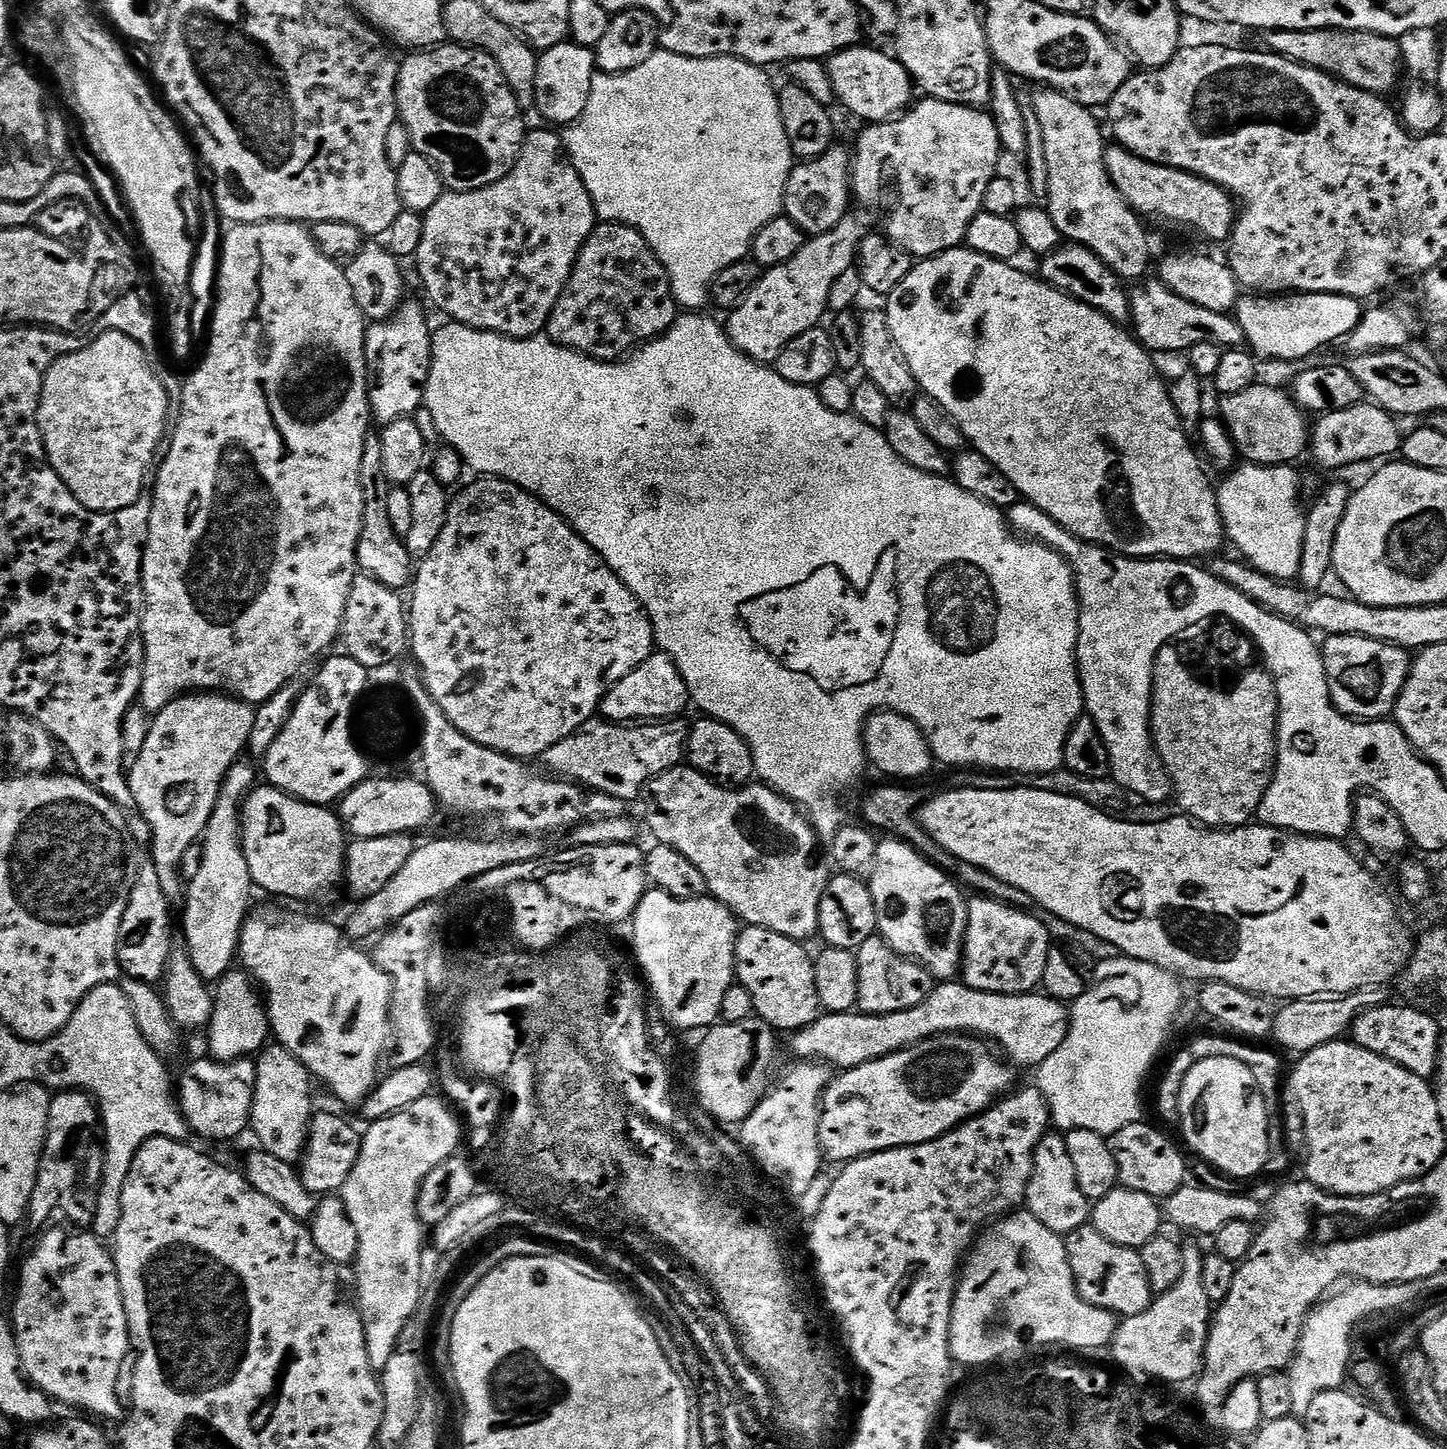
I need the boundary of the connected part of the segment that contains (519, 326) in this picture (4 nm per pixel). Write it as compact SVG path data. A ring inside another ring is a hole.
M547 127L544 128L536 128L527 133L524 138L524 145L522 146L522 150L520 151L520 157L516 159L516 165L510 170L510 174L506 174L506 178L502 178L498 182L494 182L490 186L486 186L482 190L470 190L469 192L454 192L451 190L445 191L444 196L442 198L438 198L438 202L434 202L434 206L430 206L430 210L426 213L423 213L424 218L424 227L422 229L422 240L418 245L418 250L414 257L414 263L416 263L416 268L420 271L420 280L424 283L424 292L429 296L430 299L433 300L434 303L437 304L438 307L441 308L442 311L445 312L447 319L449 321L455 322L457 324L465 324L466 326L470 326L471 328L480 328L483 332L497 332L498 334L502 334L503 336L513 336L516 340L525 340L526 338L530 338L531 336L539 336L541 333L547 329L548 319L550 318L550 314L554 310L554 306L558 302L558 298L562 294L562 290L564 287L568 285L568 279L572 277L572 271L574 270L574 266L576 265L576 260L580 256L580 251L583 250L584 244L590 238L590 234L593 230L596 229L598 223L598 217L596 215L596 207L594 206L594 202L590 198L590 194L586 190L586 186L582 182L582 178L578 174L578 170L572 165L572 161L569 160L567 152L564 151L564 141L561 139L559 135L556 136L549 130Z

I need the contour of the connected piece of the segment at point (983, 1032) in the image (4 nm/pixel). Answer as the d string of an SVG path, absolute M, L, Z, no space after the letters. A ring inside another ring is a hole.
M940 982L933 987L931 994L922 1003L910 1010L898 1010L894 1014L878 1014L877 1016L869 1016L867 1012L859 1010L822 1014L813 1024L801 1028L791 1037L792 1052L801 1061L817 1060L836 1070L847 1070L862 1066L871 1060L889 1056L903 1048L914 1046L928 1036L959 1032L991 1042L1017 1069L1036 1070L1042 1062L1046 1062L1046 1058L1050 1058L1050 1054L1054 1054L1054 1050L1058 1050L1058 1046L1062 1046L1062 1042L1066 1042L1069 1019L1069 1005L1047 994L1036 992L990 994L986 990L974 990L963 982Z

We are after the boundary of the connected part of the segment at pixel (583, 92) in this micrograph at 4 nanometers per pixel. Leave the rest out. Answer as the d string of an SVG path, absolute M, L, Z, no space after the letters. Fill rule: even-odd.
M561 42L552 48L543 49L536 62L534 78L534 108L549 125L573 124L584 115L586 102L590 102L590 90L598 74L595 51L581 44Z

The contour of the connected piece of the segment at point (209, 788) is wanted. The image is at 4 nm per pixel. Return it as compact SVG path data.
M185 694L151 717L146 746L142 746L138 762L134 762L128 772L128 785L134 794L138 812L144 815L144 820L152 831L150 860L156 865L158 882L162 882L162 890L168 895L169 901L181 899L180 863L187 858L188 848L195 849L203 837L210 822L210 814L218 802L220 783L241 759L248 744L250 730L254 728L255 717L256 708L253 705L247 704L245 700L238 700L231 694Z

